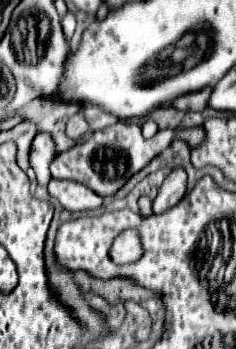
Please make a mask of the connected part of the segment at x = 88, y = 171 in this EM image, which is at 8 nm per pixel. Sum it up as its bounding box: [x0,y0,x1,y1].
[50,124,178,196]

